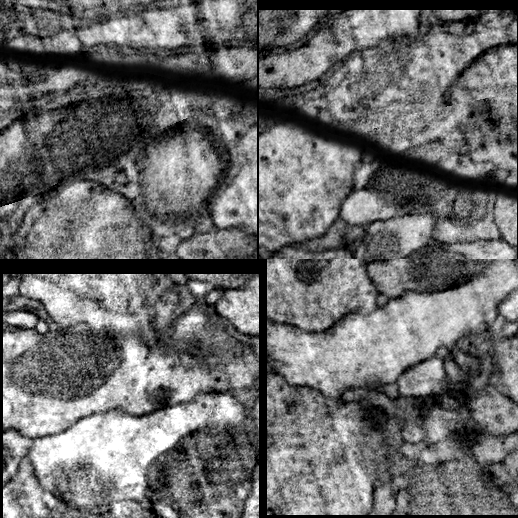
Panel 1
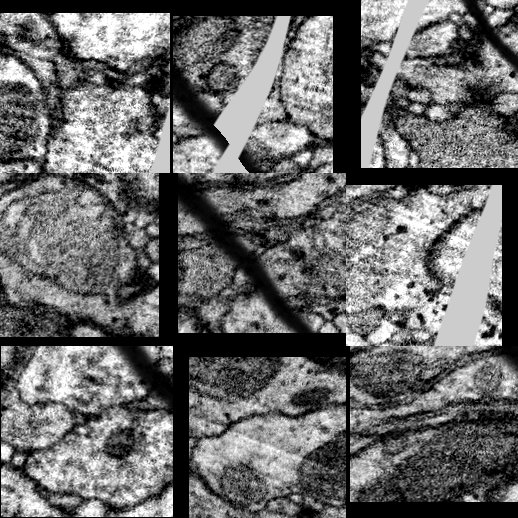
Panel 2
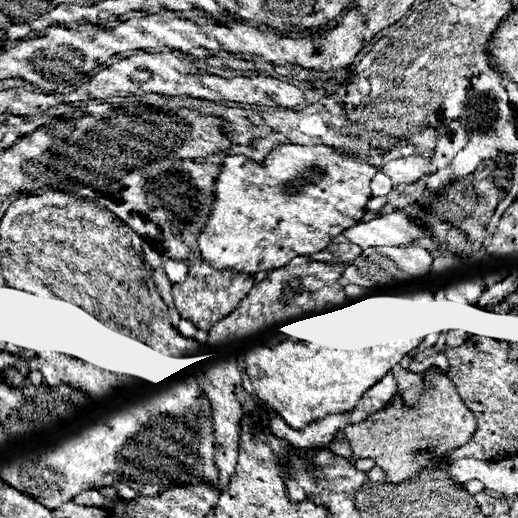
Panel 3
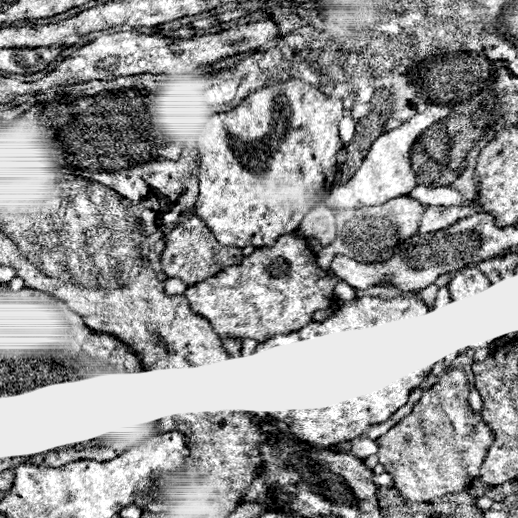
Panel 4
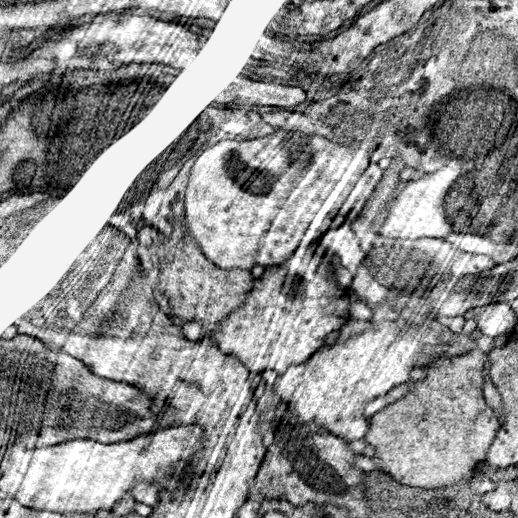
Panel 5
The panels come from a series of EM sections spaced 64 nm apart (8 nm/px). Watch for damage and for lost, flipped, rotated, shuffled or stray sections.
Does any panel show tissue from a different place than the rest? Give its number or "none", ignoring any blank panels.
none

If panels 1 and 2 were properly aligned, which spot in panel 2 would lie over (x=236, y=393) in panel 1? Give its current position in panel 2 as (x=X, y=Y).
(x=24, y=53)

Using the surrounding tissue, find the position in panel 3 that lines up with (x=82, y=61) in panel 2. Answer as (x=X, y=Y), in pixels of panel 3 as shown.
(x=257, y=399)

